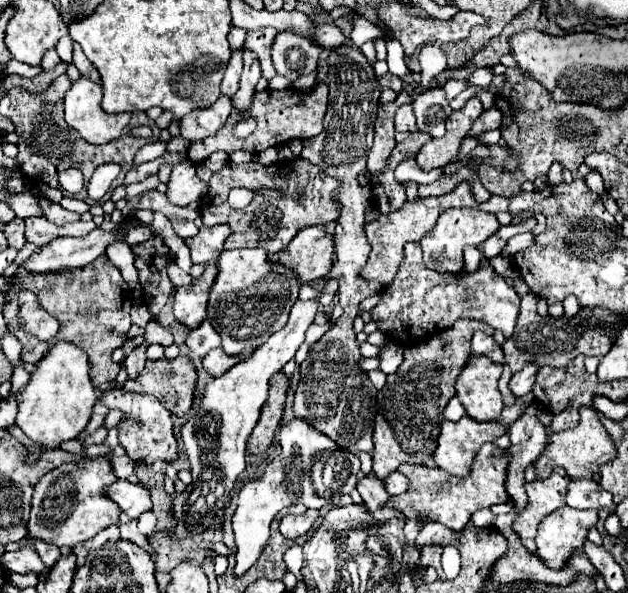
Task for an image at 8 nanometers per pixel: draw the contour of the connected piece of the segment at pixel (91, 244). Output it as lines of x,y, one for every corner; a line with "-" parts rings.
95,229
83,237
53,239
49,245
33,253
21,267
29,273
81,269
95,261
99,255
103,255
111,239
117,239
117,235
101,229

